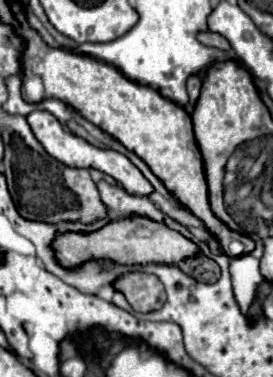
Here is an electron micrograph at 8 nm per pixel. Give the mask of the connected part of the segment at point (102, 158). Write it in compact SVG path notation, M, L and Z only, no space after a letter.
M32 111L26 117L28 125L32 127L34 137L42 143L42 147L46 149L48 155L52 155L54 159L58 159L60 163L74 167L74 169L98 169L110 177L114 177L130 195L148 195L152 191L152 185L146 181L146 177L130 163L128 157L124 157L122 153L114 151L114 149L98 149L94 145L90 145L86 139L72 135L68 129L62 127L60 121L56 121L56 117L52 117L52 113L48 111Z

